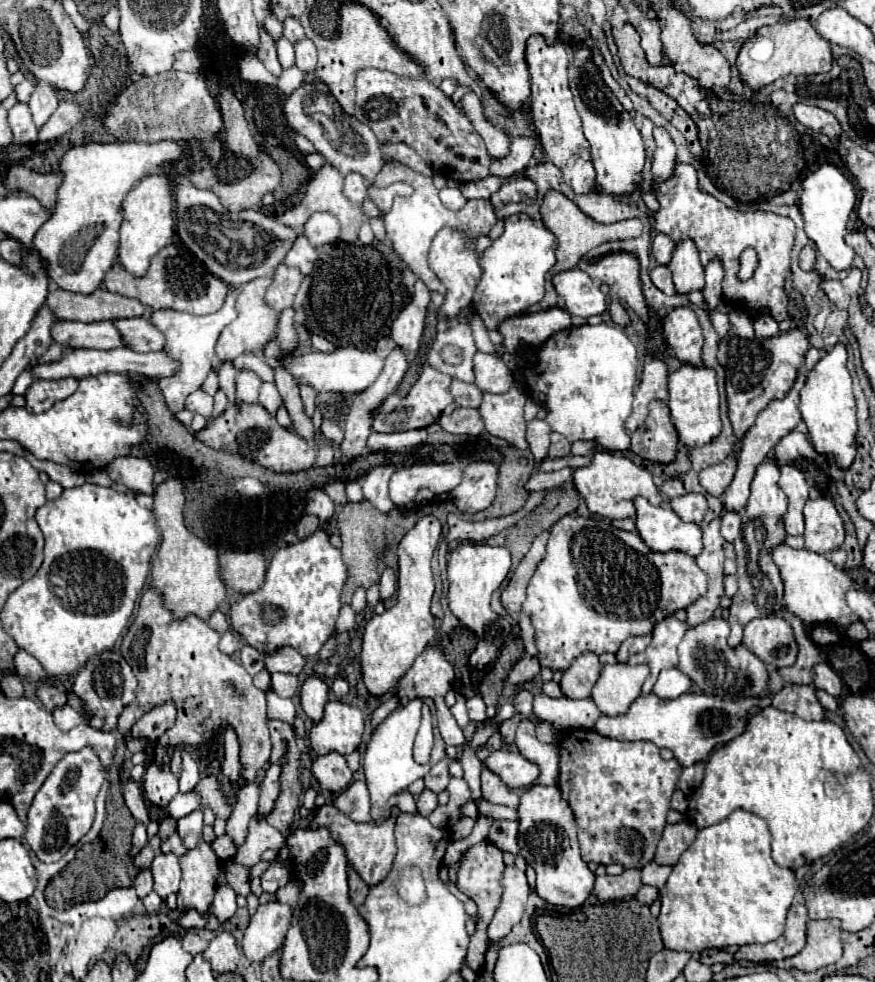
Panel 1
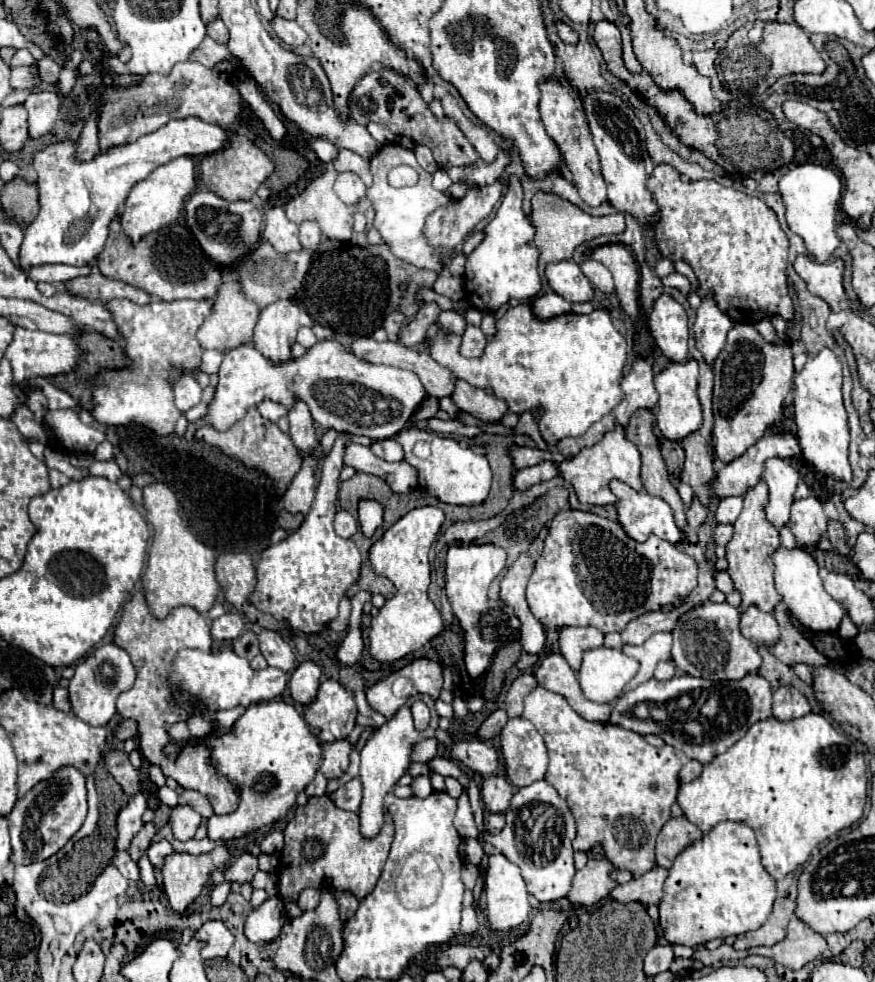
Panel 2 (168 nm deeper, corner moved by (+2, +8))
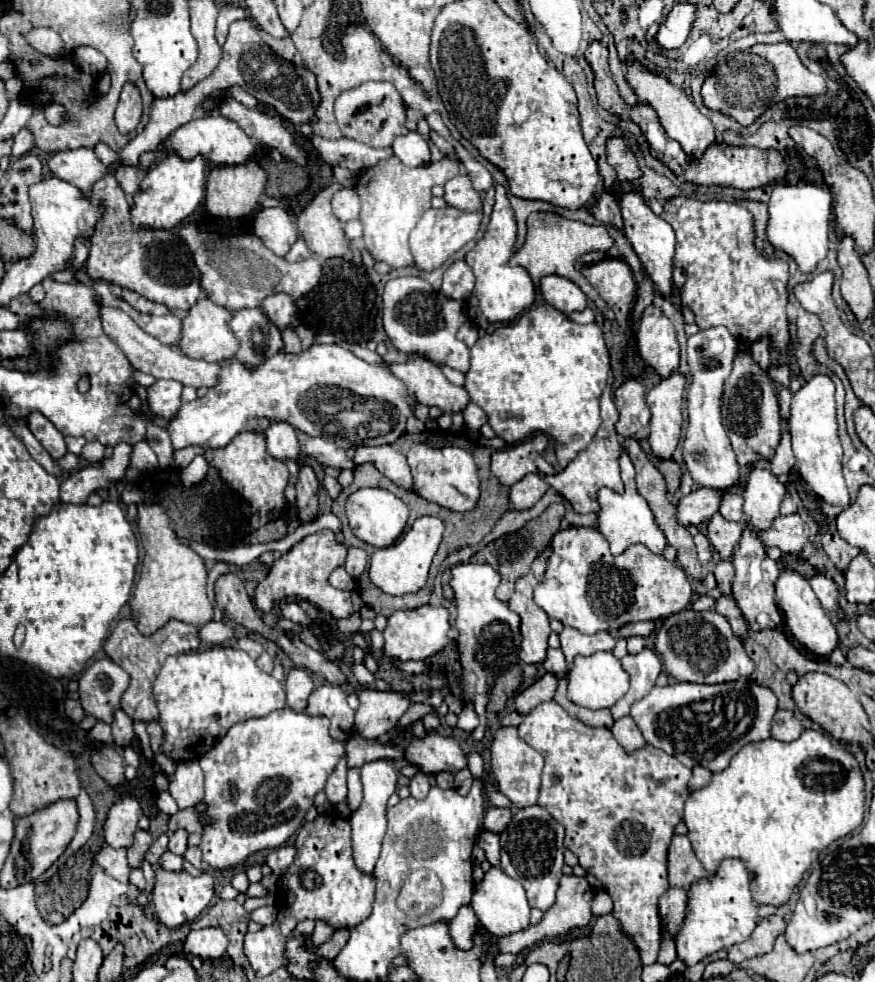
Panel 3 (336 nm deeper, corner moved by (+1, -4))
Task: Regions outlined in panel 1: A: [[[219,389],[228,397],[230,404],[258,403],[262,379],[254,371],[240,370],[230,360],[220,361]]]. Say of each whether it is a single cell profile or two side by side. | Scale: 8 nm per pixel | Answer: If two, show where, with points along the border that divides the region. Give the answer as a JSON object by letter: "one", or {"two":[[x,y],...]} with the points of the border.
{"A":{"two":[[240,370],[235,377],[236,402]]}}

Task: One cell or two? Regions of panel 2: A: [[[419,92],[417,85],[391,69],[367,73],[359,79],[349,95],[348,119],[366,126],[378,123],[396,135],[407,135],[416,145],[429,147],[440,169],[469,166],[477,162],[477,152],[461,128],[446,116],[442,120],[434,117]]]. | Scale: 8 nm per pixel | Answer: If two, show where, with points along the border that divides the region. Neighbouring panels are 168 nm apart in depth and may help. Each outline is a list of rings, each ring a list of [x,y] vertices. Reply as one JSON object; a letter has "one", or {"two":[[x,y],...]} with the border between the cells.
{"A":"one"}

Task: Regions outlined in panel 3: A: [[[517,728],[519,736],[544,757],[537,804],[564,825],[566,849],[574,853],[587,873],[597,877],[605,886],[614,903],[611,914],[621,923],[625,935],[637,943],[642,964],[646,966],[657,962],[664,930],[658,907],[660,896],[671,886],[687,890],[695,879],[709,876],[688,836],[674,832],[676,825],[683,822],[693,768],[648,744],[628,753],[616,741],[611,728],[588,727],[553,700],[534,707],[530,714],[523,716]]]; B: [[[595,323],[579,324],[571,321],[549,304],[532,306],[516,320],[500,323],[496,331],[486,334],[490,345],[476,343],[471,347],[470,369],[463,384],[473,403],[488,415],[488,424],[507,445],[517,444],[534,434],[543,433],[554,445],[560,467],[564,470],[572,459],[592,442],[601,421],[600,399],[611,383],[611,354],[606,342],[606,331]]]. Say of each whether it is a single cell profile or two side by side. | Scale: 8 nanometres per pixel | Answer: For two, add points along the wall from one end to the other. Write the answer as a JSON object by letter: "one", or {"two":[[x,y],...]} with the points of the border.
{"A":{"two":[[674,833],[666,853],[666,877],[667,883],[670,886]]},"B":"one"}

